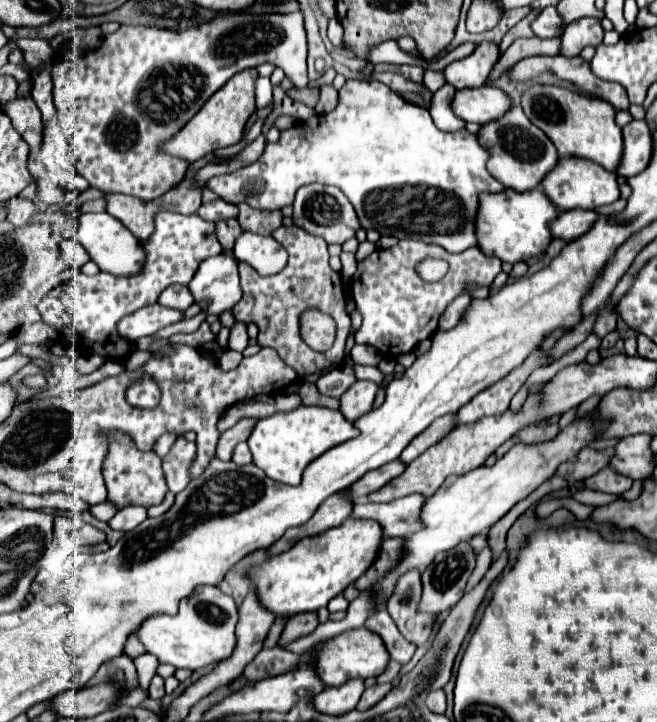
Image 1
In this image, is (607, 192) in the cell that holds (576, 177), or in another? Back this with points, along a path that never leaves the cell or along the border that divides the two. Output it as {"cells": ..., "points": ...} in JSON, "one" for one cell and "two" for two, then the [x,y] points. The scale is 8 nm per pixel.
{"cells":"one","points":[[593,185]]}

